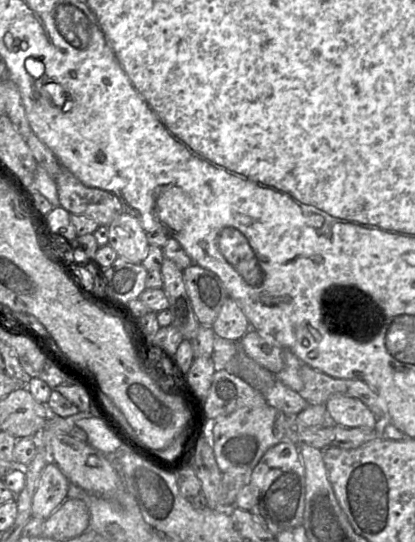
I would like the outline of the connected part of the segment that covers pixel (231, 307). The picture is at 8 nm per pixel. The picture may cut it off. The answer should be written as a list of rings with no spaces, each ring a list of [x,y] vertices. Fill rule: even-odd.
[[[231,297],[225,300],[212,325],[215,335],[232,341],[240,341],[250,328],[248,319]]]

